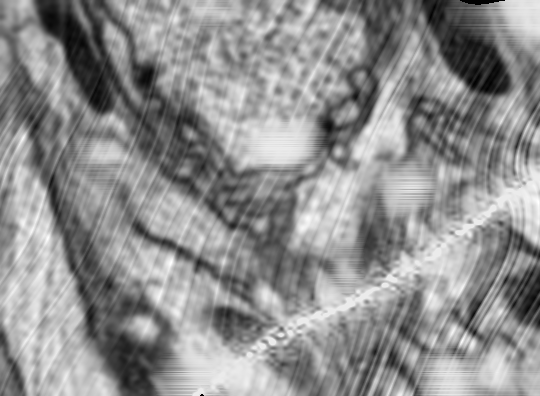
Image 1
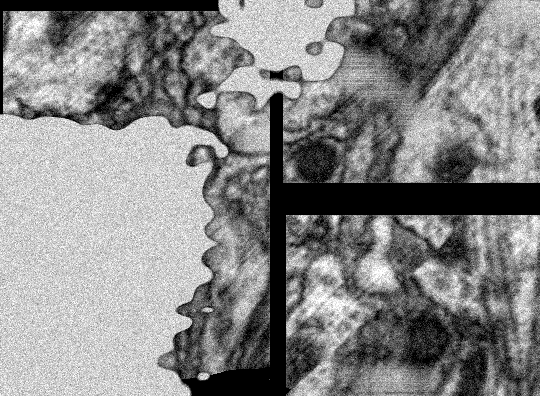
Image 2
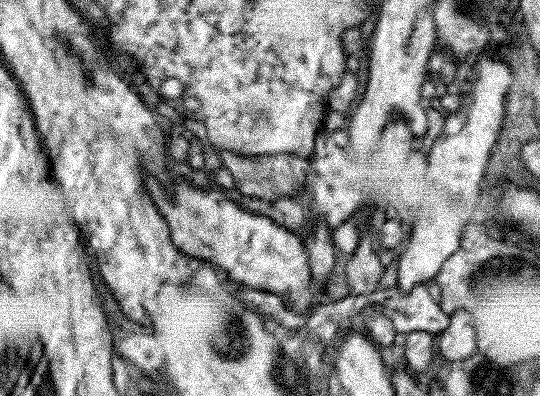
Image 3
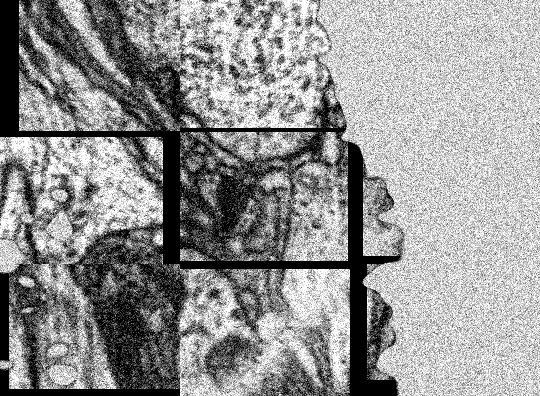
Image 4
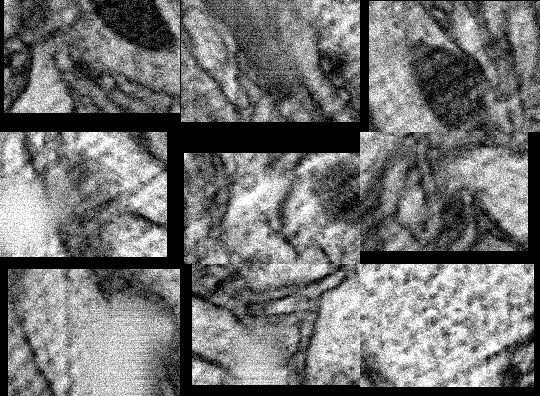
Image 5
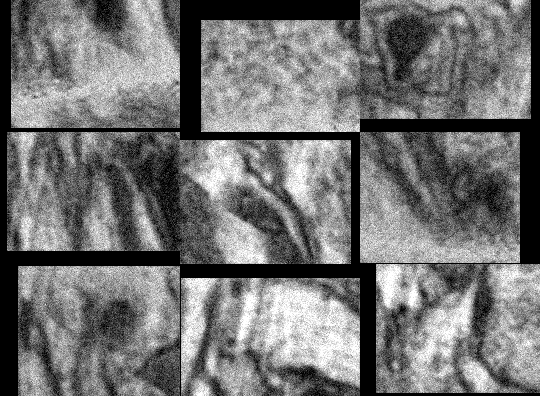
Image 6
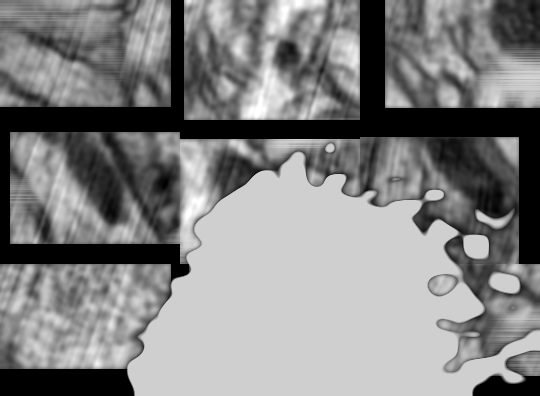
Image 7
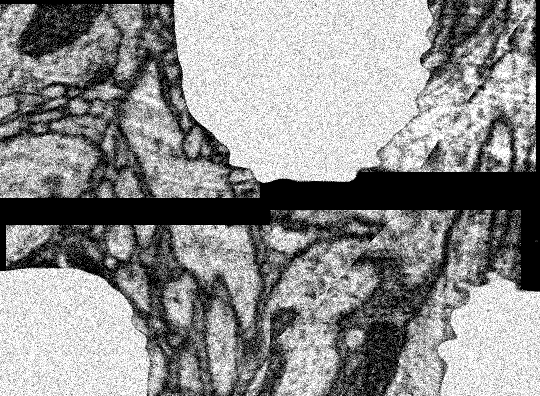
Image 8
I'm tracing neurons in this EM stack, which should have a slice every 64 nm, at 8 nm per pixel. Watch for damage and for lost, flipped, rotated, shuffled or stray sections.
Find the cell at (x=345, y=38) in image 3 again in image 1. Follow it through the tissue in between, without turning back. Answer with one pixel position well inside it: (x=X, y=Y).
(x=361, y=79)

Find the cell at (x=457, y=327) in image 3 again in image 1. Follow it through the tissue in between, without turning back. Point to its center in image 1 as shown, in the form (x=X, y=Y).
(x=496, y=371)

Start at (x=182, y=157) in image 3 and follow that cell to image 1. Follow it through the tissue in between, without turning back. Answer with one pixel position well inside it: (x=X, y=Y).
(x=187, y=168)

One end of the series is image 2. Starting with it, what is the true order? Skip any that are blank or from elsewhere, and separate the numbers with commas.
2, 6, 4, 8, 5, 1, 7, 3

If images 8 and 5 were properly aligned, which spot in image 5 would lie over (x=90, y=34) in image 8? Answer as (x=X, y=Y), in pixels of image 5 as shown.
(x=99, y=26)

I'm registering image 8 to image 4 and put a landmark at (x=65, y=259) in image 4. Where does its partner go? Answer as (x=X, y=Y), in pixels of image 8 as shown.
(x=407, y=285)

